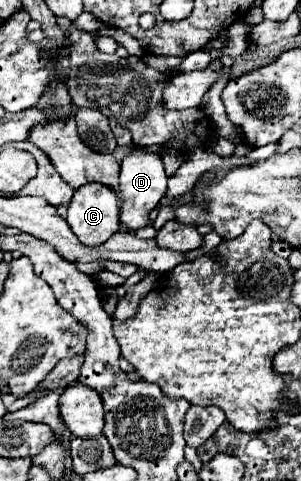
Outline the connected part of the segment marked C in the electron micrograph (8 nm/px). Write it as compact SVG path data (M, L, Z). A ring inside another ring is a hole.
M85 183L83 187L75 189L73 199L69 203L67 223L83 245L101 245L101 243L105 243L113 233L117 233L121 229L117 191L113 187L105 187L103 183Z

